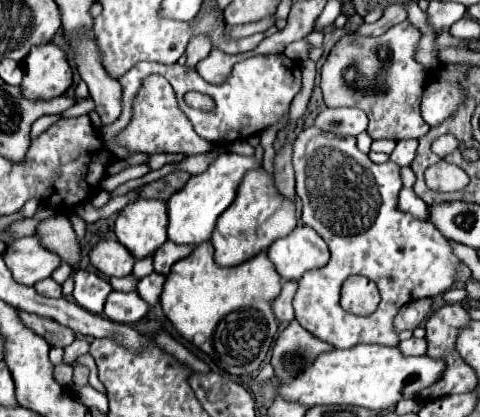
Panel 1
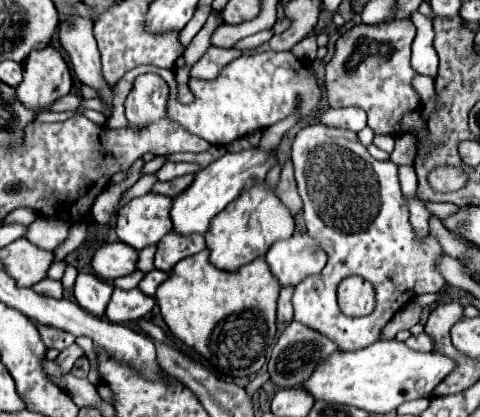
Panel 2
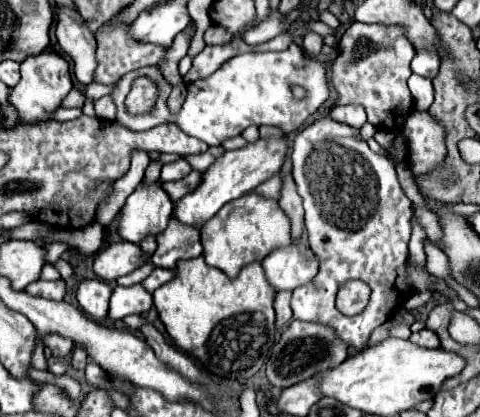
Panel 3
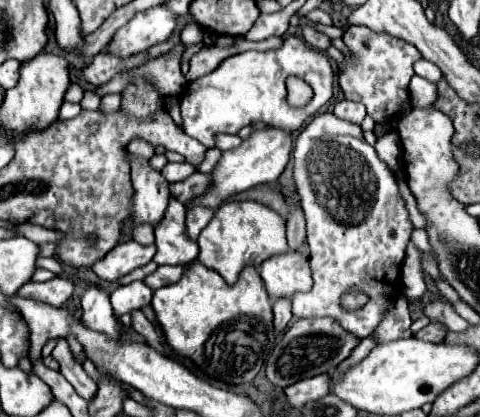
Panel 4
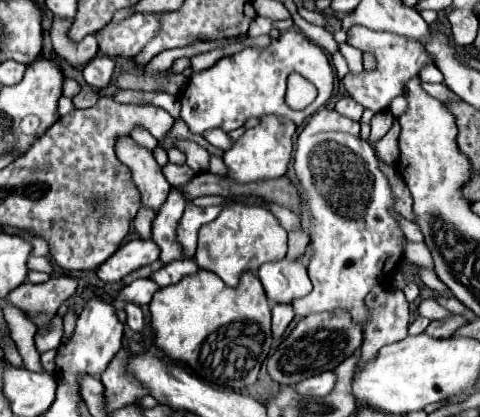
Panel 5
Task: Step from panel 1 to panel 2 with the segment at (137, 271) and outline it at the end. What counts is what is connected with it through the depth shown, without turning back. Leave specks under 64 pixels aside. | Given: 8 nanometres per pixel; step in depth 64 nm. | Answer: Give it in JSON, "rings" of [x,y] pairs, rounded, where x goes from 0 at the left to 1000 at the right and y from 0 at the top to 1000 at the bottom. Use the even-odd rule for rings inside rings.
{"rings":[[[300,595],[300,604],[292,604],[292,614],[288,614],[283,647],[300,652],[300,657],[321,647],[321,604],[325,604],[325,595]]]}

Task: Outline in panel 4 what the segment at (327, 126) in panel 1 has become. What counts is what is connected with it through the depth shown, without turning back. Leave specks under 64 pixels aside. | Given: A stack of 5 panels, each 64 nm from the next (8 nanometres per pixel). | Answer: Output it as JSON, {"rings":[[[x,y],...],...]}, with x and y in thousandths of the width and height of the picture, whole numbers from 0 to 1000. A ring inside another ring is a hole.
{"rings":[[[713,240],[696,254],[696,278],[713,283],[713,288],[725,288],[733,297],[754,297],[754,288],[763,283],[763,259],[758,259],[758,249]]]}

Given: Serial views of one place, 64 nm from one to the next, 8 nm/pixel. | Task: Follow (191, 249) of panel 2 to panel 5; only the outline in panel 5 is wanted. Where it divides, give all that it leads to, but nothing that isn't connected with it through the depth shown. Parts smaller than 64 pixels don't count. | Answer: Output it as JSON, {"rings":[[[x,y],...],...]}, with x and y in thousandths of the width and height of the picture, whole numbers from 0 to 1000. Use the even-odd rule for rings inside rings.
{"rings":[[[358,451],[350,480],[342,484],[342,499],[333,499],[317,532],[317,576],[333,595],[338,633],[388,619],[383,595],[371,576],[371,532],[383,513],[383,494],[388,494],[383,470],[367,451]]]}

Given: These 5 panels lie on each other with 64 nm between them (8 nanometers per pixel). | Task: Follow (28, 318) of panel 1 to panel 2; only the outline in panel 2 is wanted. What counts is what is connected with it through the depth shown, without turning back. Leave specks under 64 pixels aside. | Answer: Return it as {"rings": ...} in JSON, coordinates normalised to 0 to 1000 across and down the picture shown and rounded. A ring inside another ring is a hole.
{"rings":[[[67,767],[67,777],[79,787],[92,825],[100,835],[117,835],[117,839],[133,839],[142,835],[146,825],[154,825],[158,806],[146,801],[146,796],[133,796],[133,791],[121,791],[121,787],[108,787],[108,782],[92,782],[92,777],[79,777],[75,767]]]}

